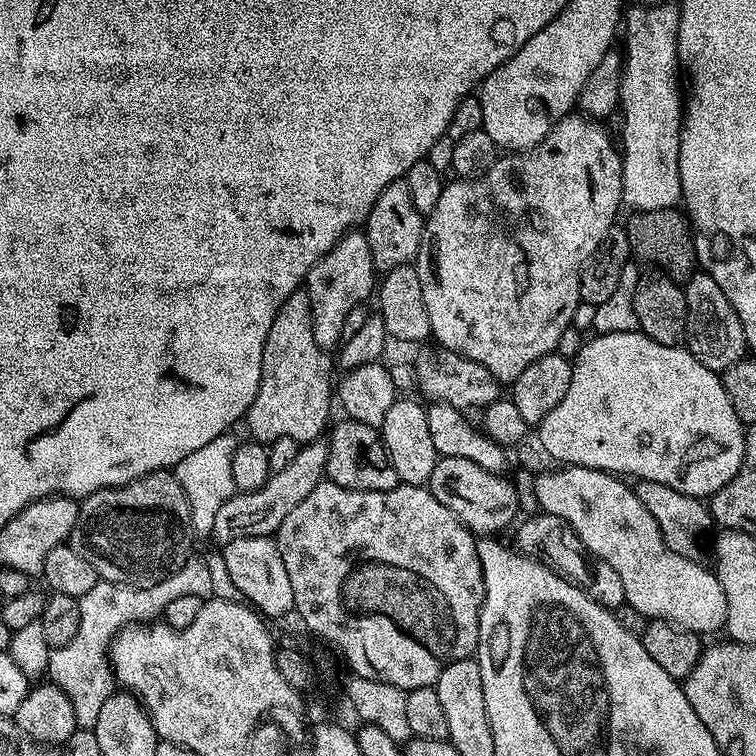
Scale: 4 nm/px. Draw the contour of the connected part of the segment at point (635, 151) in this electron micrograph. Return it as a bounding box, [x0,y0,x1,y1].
[619,2,682,212]

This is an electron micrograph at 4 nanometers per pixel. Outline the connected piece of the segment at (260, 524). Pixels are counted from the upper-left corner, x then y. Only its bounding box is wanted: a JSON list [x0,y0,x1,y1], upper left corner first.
[211,439,328,546]

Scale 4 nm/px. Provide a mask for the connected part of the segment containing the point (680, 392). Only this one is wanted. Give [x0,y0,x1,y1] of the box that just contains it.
[538,330,746,498]

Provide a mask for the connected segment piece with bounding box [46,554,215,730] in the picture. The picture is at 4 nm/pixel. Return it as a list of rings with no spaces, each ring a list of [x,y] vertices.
[[[194,554],[178,571],[172,572],[154,586],[131,588],[128,585],[111,583],[109,580],[98,580],[93,589],[79,597],[78,634],[66,646],[49,651],[46,673],[51,683],[59,686],[70,698],[77,727],[84,730],[93,729],[103,703],[115,691],[115,677],[112,674],[109,656],[113,637],[126,627],[159,619],[166,606],[176,598],[194,594],[209,599],[215,593],[213,590],[214,576],[207,562]]]

